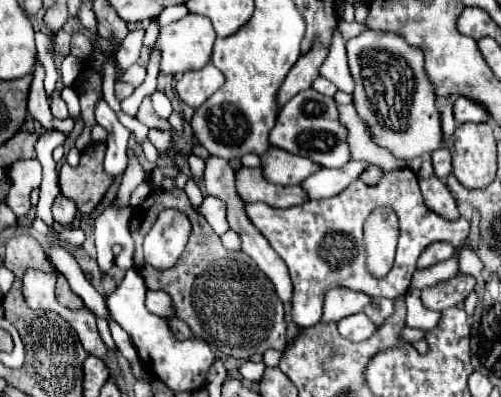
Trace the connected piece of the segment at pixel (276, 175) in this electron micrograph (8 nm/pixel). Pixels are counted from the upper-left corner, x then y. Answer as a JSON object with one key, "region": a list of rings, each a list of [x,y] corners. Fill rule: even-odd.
{"region":[[[270,146],[264,154],[260,154],[262,160],[262,174],[266,180],[276,184],[300,184],[300,180],[308,178],[312,172],[320,170],[318,164],[312,164],[312,160],[304,160],[296,154],[284,152],[276,146]]]}

